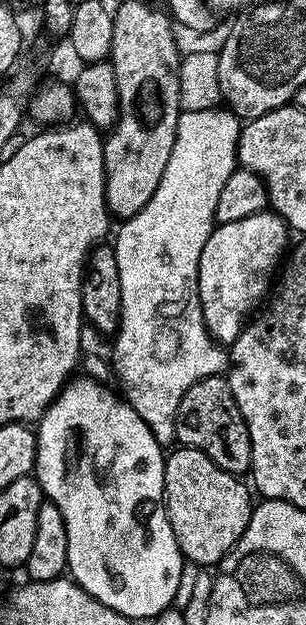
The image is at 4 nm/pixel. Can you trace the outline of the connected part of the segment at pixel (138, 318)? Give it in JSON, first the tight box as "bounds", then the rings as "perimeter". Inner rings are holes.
{"bounds":[112,106,241,446],"perimeter":[[[225,106],[182,112],[176,126],[176,142],[172,142],[172,154],[168,154],[168,166],[164,166],[156,194],[148,198],[144,210],[117,225],[112,240],[116,267],[120,269],[122,307],[118,330],[113,337],[113,375],[122,383],[120,392],[126,403],[134,407],[140,418],[144,418],[156,442],[163,446],[175,443],[176,410],[180,398],[184,398],[186,391],[196,386],[196,382],[209,376],[221,376],[228,368],[227,349],[215,341],[204,322],[198,297],[198,271],[204,242],[208,242],[216,227],[214,215],[220,190],[224,190],[224,182],[228,182],[236,167],[241,133],[239,117]]]}

